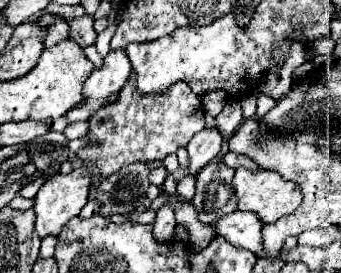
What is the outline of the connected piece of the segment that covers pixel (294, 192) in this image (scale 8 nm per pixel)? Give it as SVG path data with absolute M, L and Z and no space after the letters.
M238 168L236 174L234 174L232 186L234 186L234 194L238 198L238 210L248 210L248 212L258 214L262 224L274 224L278 218L282 218L286 214L292 214L298 208L300 200L302 200L300 188L294 182L284 180L274 170L250 172L246 168Z

